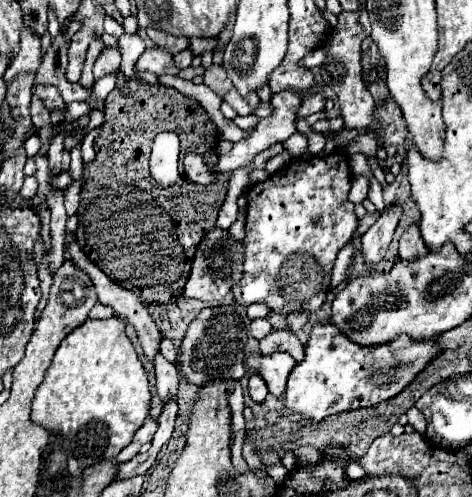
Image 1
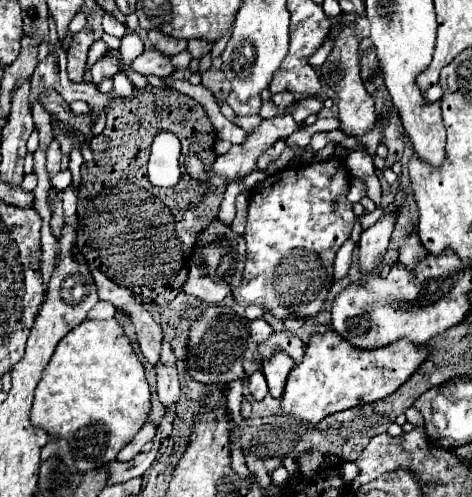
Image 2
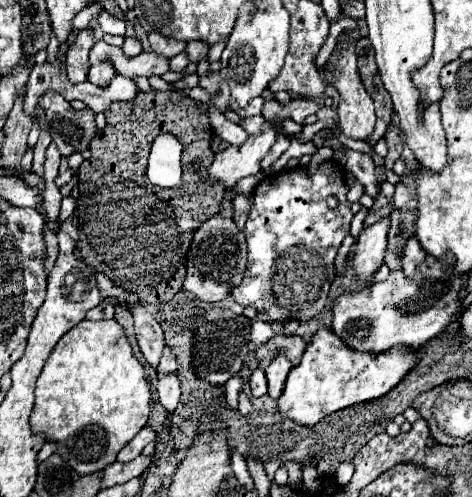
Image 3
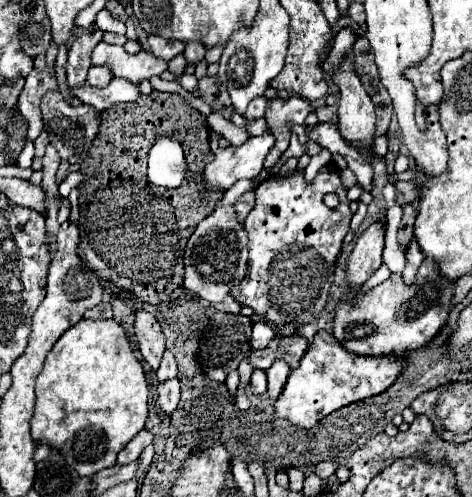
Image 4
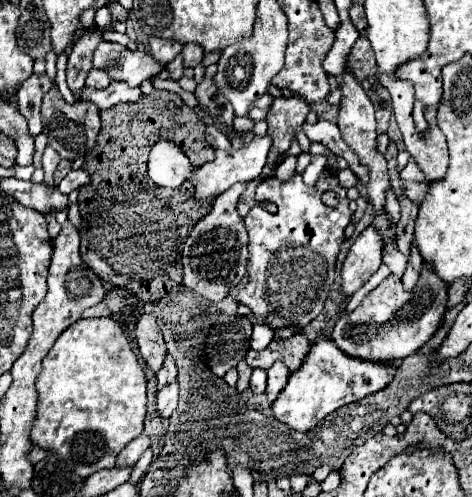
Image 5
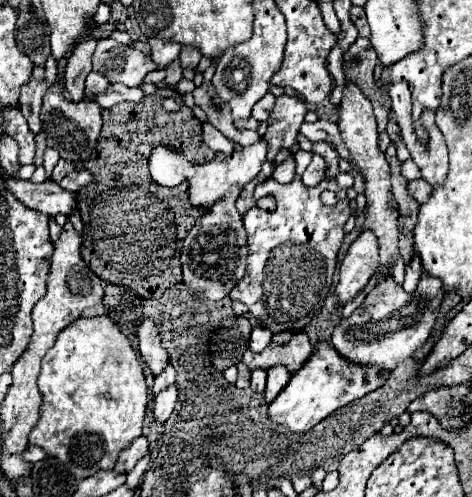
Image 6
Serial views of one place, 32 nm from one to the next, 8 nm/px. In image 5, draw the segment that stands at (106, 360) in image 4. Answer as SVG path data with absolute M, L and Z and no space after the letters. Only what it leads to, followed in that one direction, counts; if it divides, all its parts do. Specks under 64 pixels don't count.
M112 316L96 320L82 318L64 330L44 358L42 372L36 380L36 390L38 408L30 434L32 442L56 452L82 478L88 478L104 468L114 468L118 452L142 432L147 414L146 376L130 346L130 340Z

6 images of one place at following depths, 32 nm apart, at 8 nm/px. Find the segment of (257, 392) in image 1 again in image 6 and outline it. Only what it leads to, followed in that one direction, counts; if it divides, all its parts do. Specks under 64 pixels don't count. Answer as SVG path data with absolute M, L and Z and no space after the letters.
M255 369L252 372L252 378L250 378L250 388L254 392L264 392L264 386L266 386L266 372L261 369Z

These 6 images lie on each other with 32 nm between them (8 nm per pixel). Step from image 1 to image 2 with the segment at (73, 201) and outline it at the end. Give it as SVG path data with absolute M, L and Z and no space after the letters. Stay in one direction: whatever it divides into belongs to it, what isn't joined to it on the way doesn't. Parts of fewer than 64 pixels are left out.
M70 186L64 190L64 216L74 216L76 206L78 206L78 194L76 194L76 188Z

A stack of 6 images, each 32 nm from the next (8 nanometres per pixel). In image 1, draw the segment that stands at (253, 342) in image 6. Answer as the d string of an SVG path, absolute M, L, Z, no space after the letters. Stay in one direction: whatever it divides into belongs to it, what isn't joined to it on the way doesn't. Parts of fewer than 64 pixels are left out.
M256 318L256 320L252 320L250 330L252 330L252 336L254 336L256 340L262 340L262 338L272 330L272 326L270 326L270 322L268 322L266 318Z

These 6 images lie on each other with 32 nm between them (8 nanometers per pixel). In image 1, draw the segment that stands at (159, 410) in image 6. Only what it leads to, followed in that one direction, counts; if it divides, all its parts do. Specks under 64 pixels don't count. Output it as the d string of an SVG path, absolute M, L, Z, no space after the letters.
M162 352L156 354L154 358L154 370L156 370L156 382L158 382L158 396L166 400L168 396L178 394L178 370L176 364L168 362Z

